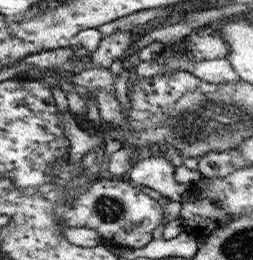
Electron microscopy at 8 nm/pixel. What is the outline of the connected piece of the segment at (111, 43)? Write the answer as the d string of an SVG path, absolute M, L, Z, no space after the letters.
M128 29L101 37L98 47L90 54L90 61L94 63L93 67L108 69L112 60L119 58L123 52L128 50L134 39L135 33Z

